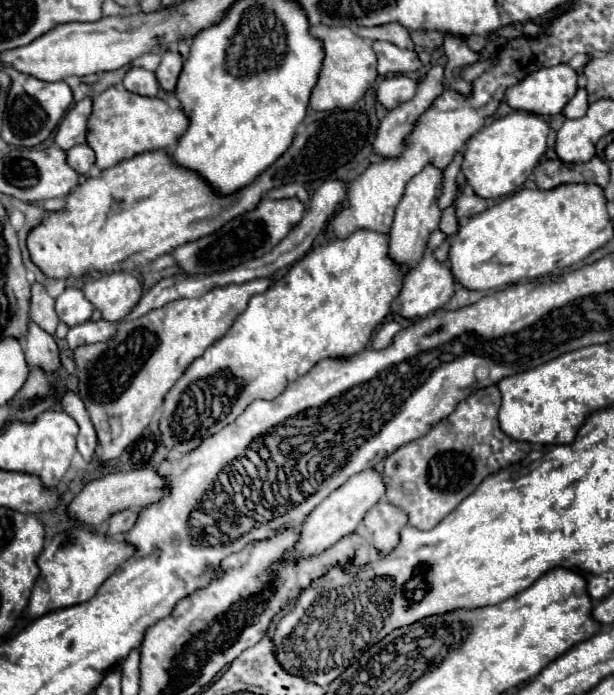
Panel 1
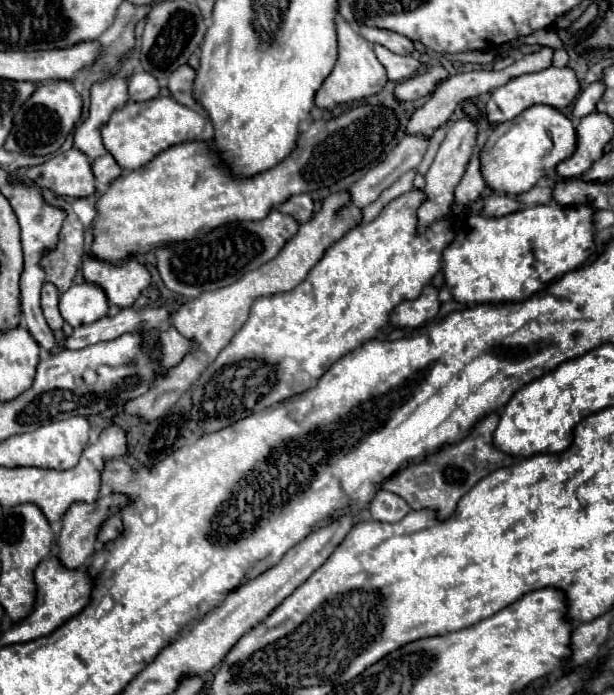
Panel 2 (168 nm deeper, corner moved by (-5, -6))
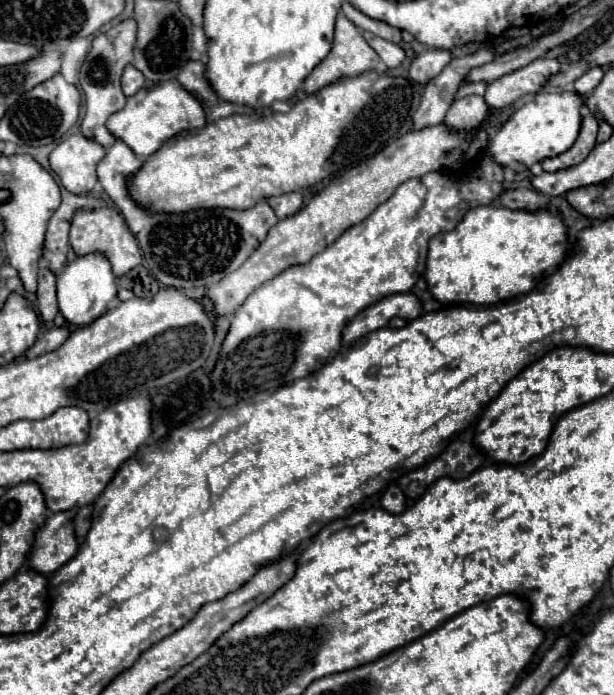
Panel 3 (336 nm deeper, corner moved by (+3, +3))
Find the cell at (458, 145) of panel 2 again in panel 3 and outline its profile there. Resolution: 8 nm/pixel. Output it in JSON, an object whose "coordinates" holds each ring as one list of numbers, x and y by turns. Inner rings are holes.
{"coordinates":[[465,96,465,98,453,102,443,124,449,130,471,134,475,130,475,126,479,126,485,120,485,116,487,116,487,106,485,106,483,96]]}

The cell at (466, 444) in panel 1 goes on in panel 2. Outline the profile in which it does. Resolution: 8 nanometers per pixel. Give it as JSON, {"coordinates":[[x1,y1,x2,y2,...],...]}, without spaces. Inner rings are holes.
{"coordinates":[[499,413,487,415,483,421,479,421,471,429,471,433,463,441,459,441,455,445,445,445,439,453,427,457,421,465,411,465,411,467,395,473,391,479,387,479,383,483,383,489,393,491,399,497,403,497,413,511,433,509,433,511,437,511,439,519,451,517,457,507,457,501,479,479,483,479,485,475,489,475,491,471,495,471,499,467,515,463,515,459,511,455,505,455,503,451,499,451,493,445,493,433,497,429,497,423,499,423]]}

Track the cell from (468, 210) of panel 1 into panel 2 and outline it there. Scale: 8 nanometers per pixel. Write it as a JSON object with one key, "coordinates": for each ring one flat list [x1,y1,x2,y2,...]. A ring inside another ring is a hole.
{"coordinates":[[491,195,485,201,485,205,481,209,481,215,497,217,497,213,499,213,499,217,503,217,503,215,509,215,509,213,513,213,517,209,519,209,519,203,515,199,507,197,507,195]]}

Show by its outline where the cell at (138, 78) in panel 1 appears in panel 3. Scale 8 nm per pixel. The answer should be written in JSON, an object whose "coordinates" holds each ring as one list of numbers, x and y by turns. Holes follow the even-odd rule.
{"coordinates":[[127,66,125,72,123,72,123,78,121,78,121,84,123,84,123,92,127,96,133,96,137,90,143,88,145,84,145,76,135,68,135,66]]}

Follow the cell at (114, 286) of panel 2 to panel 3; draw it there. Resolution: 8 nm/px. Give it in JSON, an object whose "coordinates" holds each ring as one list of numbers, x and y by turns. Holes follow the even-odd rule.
{"coordinates":[[99,208,99,210,89,210,89,212,77,212,73,216,73,226,71,226,71,234,69,234,69,244,75,250,77,256,85,256,91,252,99,252,103,254,113,268,113,274,117,278,125,276,127,272,131,272,135,266,141,264,141,252,139,246,135,242,135,238,131,236,131,232,127,230,123,218,113,210,113,208]]}

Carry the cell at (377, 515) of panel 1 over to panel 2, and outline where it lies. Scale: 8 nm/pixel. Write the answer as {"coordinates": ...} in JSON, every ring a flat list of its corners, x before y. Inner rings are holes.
{"coordinates":[[381,489,371,501,371,515,377,521,395,523,395,521,401,521,409,511,411,507,399,495,393,495,391,491,385,491,385,489]]}

